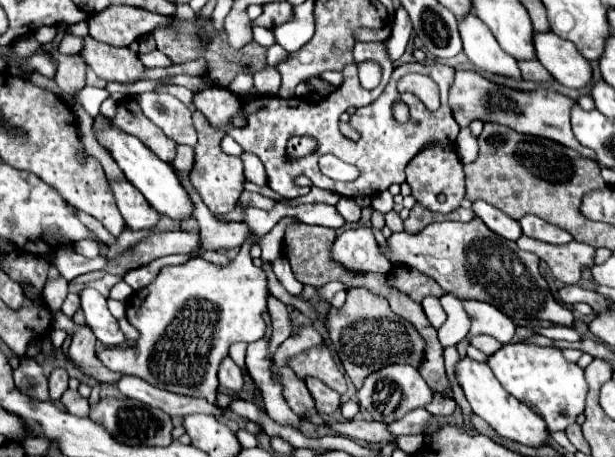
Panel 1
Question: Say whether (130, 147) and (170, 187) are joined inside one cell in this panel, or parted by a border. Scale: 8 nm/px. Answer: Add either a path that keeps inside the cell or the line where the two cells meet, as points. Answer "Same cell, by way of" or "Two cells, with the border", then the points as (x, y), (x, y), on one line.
Same cell, by way of (148, 167)

